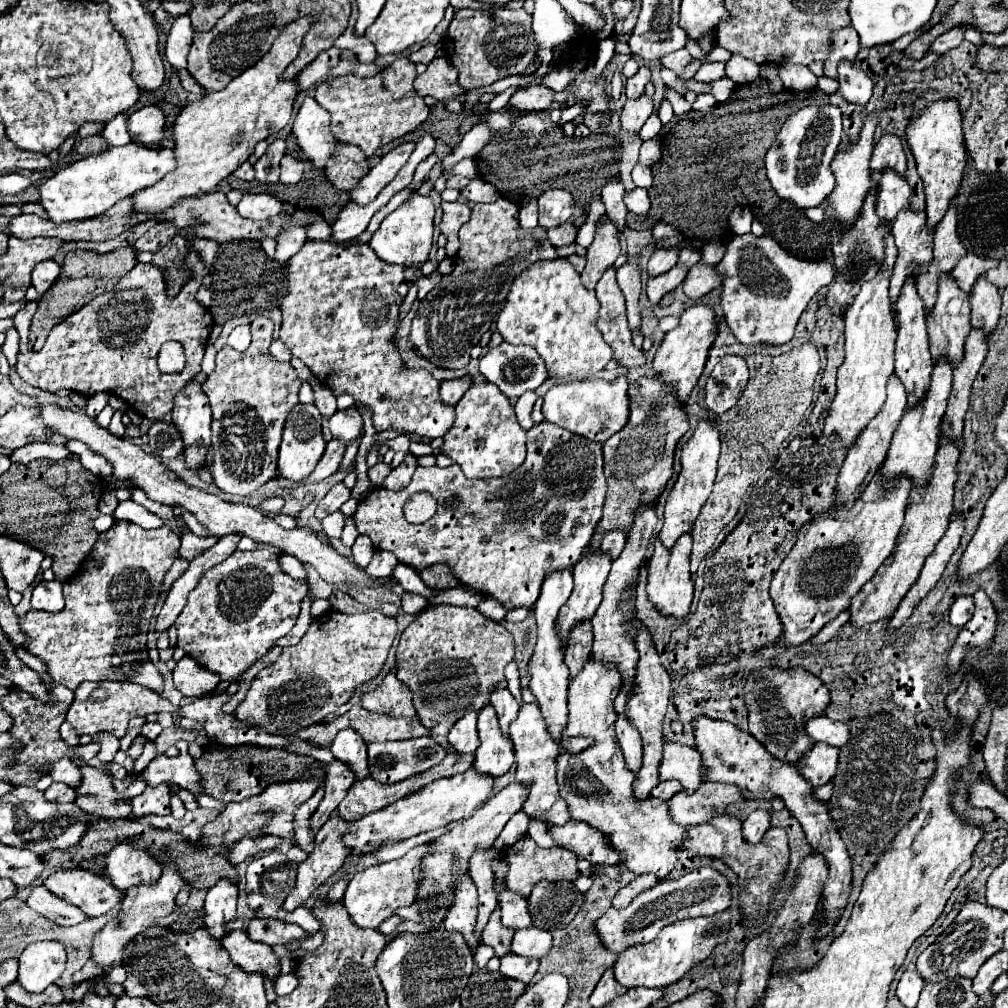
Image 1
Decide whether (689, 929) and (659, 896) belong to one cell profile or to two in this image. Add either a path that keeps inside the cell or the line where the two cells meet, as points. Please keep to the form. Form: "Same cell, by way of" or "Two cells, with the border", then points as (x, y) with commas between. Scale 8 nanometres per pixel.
Two cells, with the border (617, 955), (629, 949), (630, 946), (651, 942), (660, 933), (660, 930), (663, 930), (664, 926), (672, 925), (680, 920), (710, 917), (727, 911)

